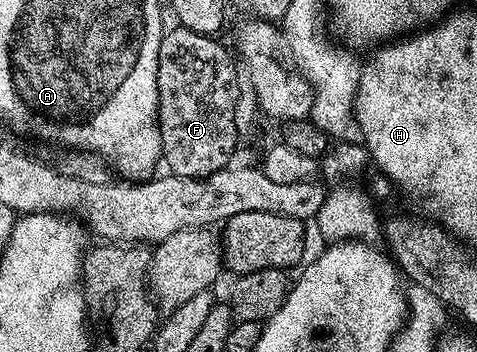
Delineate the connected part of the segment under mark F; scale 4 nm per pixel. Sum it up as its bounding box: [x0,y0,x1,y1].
[158,25,240,179]

